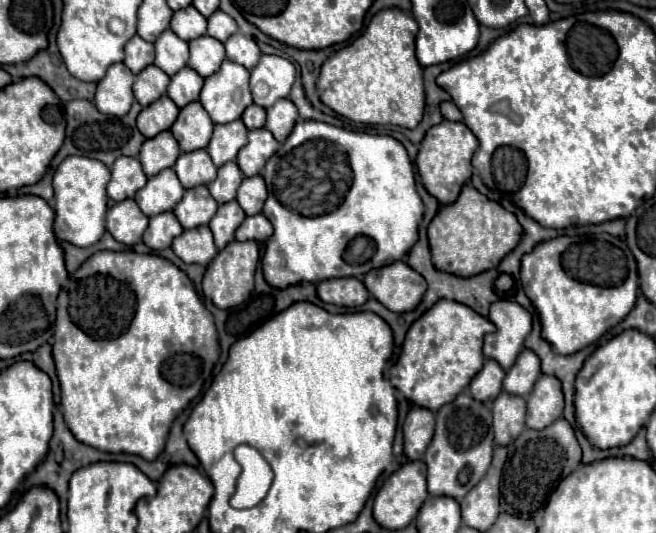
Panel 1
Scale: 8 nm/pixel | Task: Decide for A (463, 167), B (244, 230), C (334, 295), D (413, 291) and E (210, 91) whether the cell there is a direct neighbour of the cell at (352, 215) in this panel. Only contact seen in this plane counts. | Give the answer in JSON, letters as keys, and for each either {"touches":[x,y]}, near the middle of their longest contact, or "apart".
{"A":{"touches":[415,170]},"B":{"touches":[271,224]},"C":{"touches":[340,277]},"D":{"touches":[382,265]},"E":"apart"}

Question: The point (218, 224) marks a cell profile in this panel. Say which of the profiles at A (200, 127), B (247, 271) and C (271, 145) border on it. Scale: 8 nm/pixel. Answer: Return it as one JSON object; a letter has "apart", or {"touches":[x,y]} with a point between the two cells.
{"A":"apart","B":{"touches":[226,244]},"C":"apart"}

